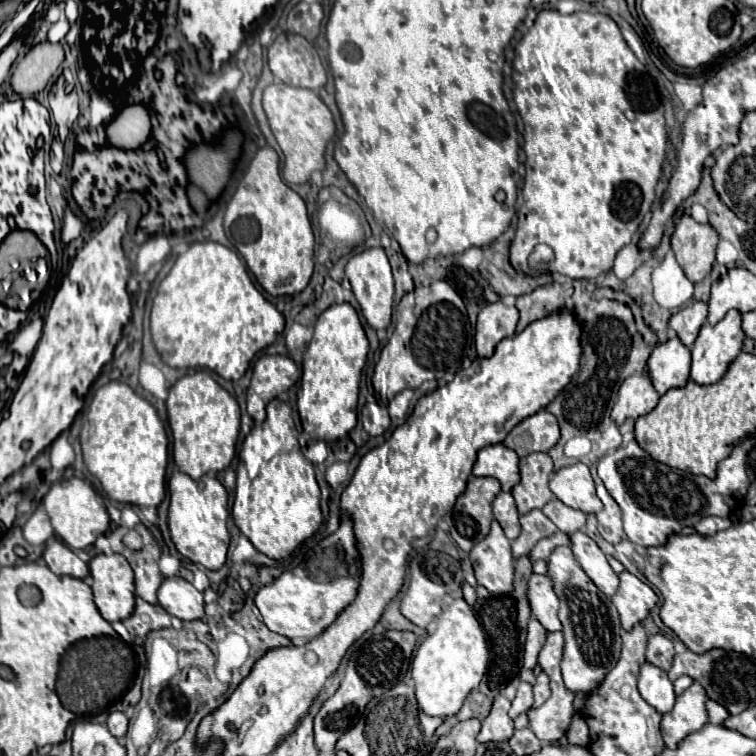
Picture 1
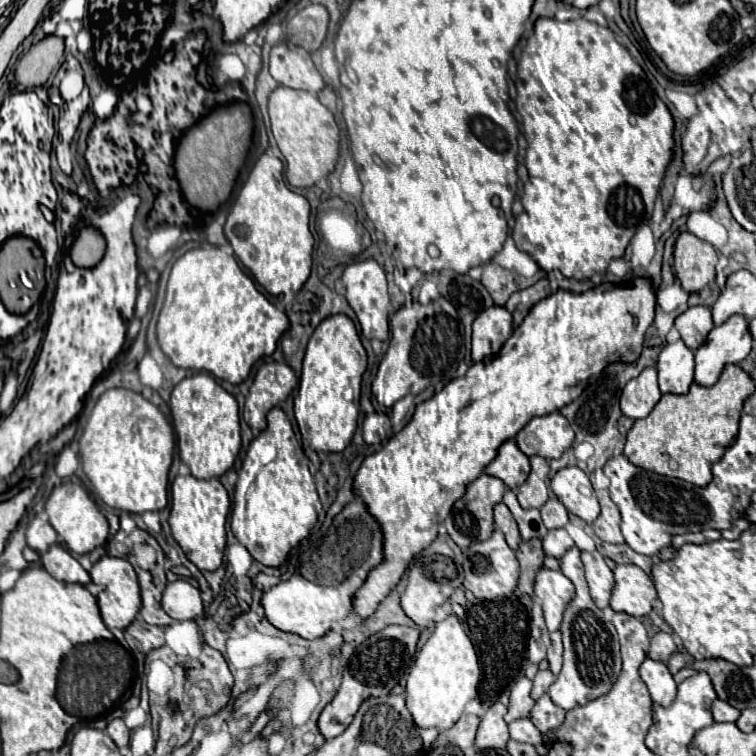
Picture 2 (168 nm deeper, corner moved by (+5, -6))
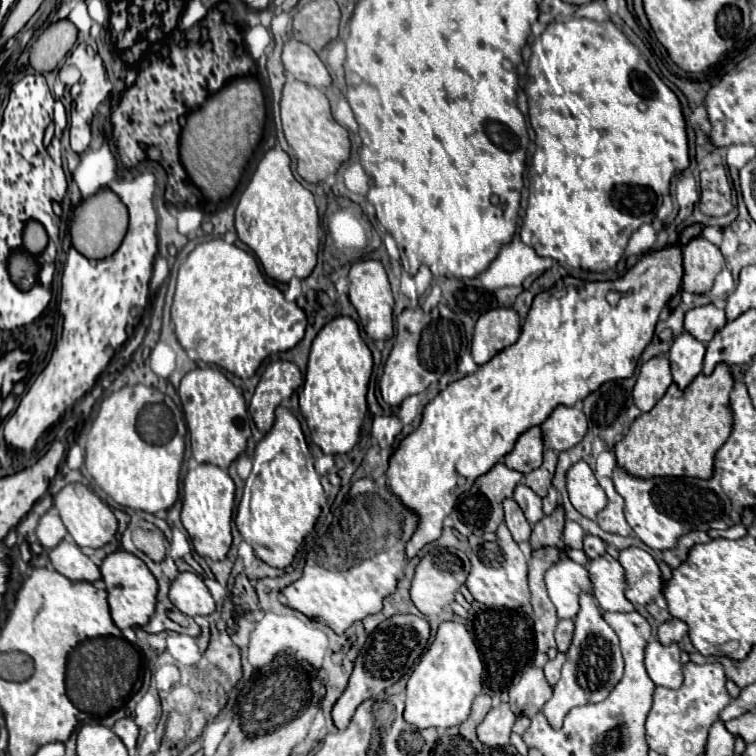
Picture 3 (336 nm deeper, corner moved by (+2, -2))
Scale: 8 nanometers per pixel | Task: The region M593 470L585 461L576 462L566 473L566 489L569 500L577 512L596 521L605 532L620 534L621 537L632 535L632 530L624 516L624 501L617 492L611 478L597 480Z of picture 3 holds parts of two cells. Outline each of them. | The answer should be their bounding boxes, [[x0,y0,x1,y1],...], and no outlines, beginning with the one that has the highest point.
[[566,461,608,521],[596,478,632,537]]

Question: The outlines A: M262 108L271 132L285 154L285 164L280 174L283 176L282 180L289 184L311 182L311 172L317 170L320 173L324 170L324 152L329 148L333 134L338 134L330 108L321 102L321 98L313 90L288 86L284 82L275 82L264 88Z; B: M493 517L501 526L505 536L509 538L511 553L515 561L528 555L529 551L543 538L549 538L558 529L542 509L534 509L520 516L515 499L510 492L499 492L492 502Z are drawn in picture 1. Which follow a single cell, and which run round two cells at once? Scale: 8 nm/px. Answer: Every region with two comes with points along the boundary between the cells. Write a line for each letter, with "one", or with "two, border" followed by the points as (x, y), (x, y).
A: one
B: two, border (520, 516), (518, 518), (520, 532), (510, 541)

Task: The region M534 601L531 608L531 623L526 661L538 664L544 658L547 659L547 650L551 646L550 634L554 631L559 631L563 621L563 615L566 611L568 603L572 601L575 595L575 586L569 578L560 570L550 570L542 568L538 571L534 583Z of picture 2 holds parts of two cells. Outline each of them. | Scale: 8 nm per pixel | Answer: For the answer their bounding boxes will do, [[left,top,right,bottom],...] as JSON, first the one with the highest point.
[[534,568,575,632],[526,599,551,664]]

